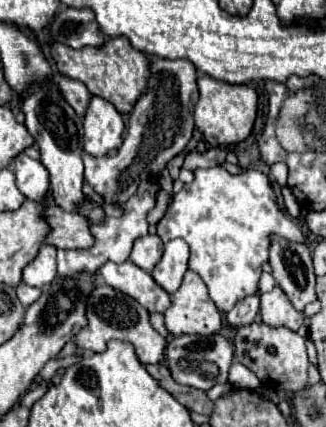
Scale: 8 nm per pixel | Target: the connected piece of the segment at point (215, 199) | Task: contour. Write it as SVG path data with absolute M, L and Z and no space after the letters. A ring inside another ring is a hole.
M223 166L195 170L195 180L185 184L179 194L173 196L171 206L157 224L157 234L163 242L169 238L183 238L191 248L189 268L201 276L211 300L221 312L229 312L237 300L251 296L259 290L261 264L269 258L269 236L279 234L293 242L303 242L301 228L285 216L277 206L277 196L269 184L269 178L257 170L245 170L243 174L229 174Z

